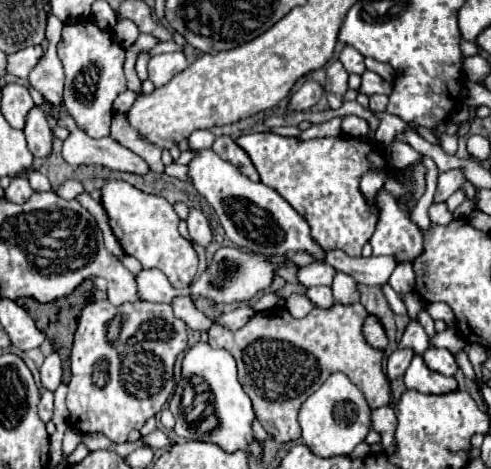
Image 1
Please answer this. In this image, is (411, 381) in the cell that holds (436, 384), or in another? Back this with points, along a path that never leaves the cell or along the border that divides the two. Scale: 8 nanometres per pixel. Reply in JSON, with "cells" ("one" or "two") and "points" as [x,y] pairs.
{"cells":"one","points":[[423,379]]}

